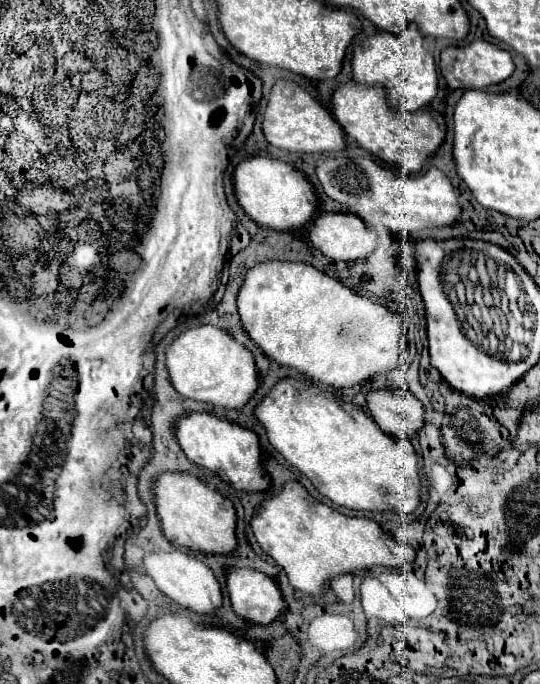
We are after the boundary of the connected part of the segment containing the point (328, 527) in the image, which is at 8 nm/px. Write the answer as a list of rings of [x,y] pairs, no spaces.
[[[291,481],[283,493],[261,503],[253,513],[251,529],[261,549],[279,565],[289,577],[289,583],[307,595],[323,595],[325,585],[343,573],[371,567],[405,567],[415,561],[415,549],[385,535],[381,527],[367,517],[349,517],[325,503],[319,503],[301,487]]]

